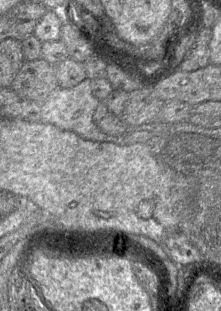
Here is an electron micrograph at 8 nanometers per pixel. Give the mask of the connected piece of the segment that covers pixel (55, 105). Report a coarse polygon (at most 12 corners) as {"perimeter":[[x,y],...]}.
{"perimeter":[[86,78],[56,88],[41,120],[96,142],[120,142],[93,115],[100,101]]}

